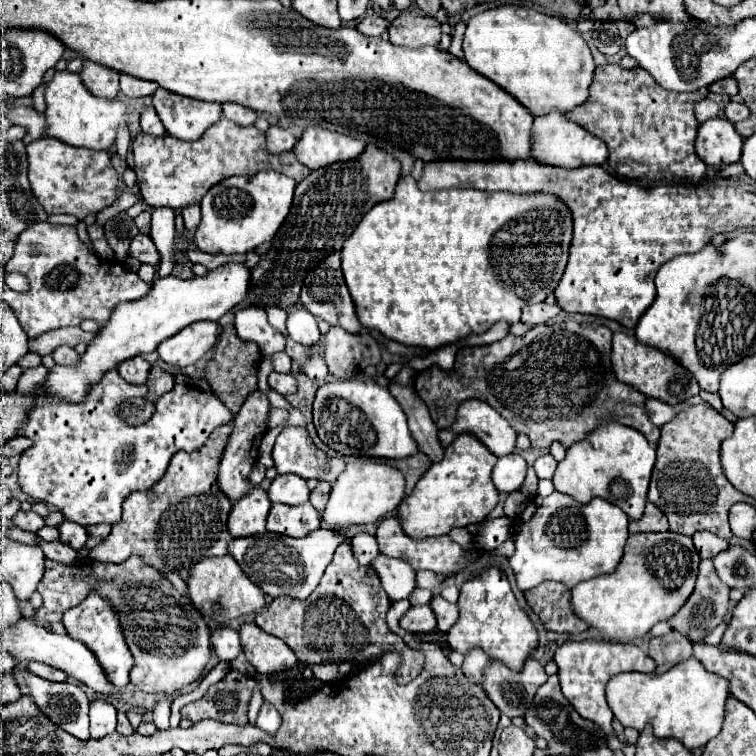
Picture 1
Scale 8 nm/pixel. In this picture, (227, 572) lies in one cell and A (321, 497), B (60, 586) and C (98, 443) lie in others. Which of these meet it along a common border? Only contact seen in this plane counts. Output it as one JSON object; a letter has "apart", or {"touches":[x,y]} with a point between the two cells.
{"A":"apart","B":{"touches":[197,609]},"C":"apart"}

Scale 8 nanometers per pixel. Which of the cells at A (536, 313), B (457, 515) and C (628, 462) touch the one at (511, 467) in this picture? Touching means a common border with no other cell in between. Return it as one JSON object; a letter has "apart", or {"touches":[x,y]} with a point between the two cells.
{"A":"apart","B":{"touches":[491,476]},"C":"apart"}

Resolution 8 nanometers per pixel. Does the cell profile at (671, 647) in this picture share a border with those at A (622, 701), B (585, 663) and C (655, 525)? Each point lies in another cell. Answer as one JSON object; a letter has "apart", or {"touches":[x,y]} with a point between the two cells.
{"A":{"touches":[673,665]},"B":{"touches":[653,659]},"C":"apart"}

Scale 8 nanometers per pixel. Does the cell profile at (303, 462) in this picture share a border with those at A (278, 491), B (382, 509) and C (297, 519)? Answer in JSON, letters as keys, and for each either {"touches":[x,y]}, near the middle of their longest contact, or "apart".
{"A":{"touches":[294,473]},"B":{"touches":[338,474]},"C":"apart"}

